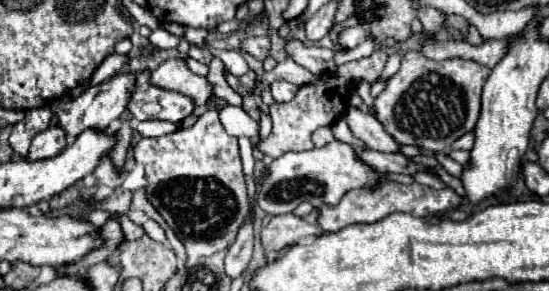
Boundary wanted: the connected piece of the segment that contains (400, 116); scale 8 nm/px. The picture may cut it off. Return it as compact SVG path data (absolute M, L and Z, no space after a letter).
M420 51L402 57L400 71L392 75L386 89L374 99L376 117L400 145L416 145L428 151L446 151L462 135L474 131L480 117L482 85L490 69L466 59L430 61Z

